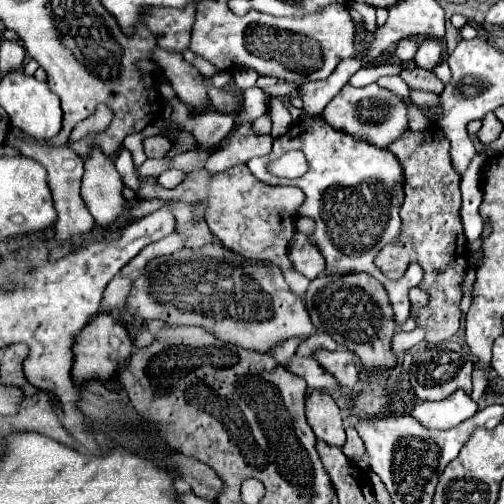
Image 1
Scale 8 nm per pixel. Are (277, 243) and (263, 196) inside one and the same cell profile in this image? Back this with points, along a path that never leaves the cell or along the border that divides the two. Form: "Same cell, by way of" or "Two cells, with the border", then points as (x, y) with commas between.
Same cell, by way of (276, 233)

